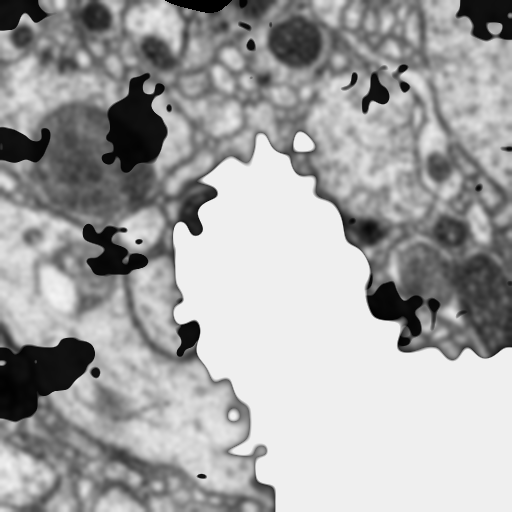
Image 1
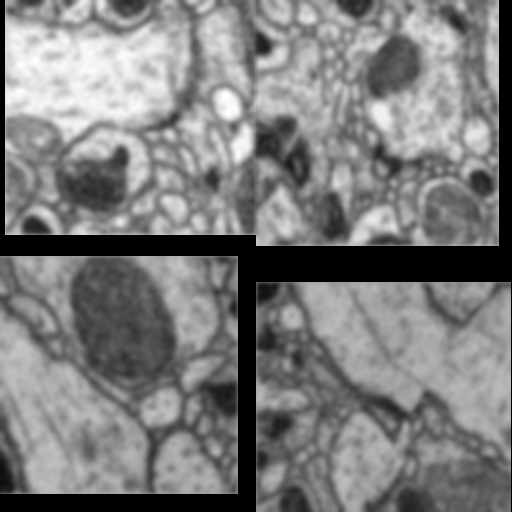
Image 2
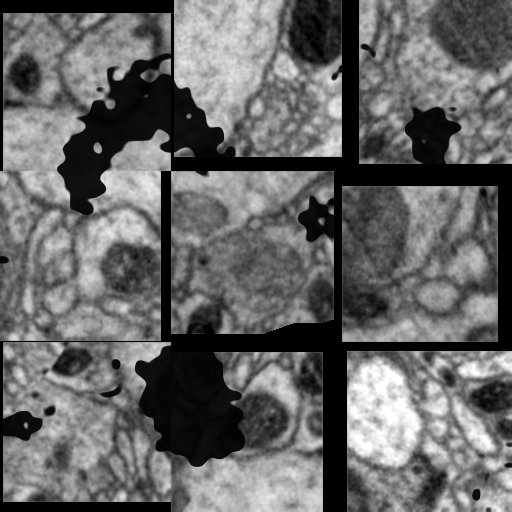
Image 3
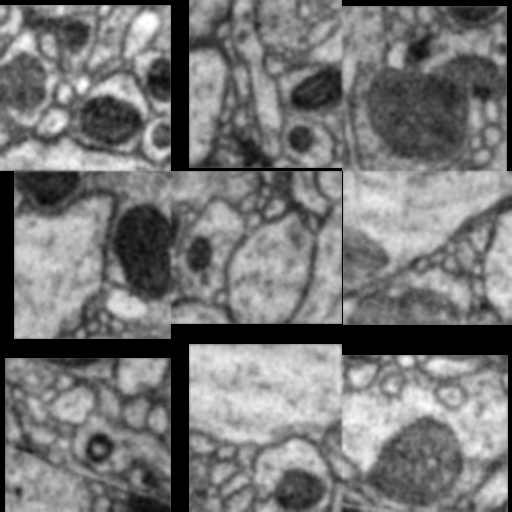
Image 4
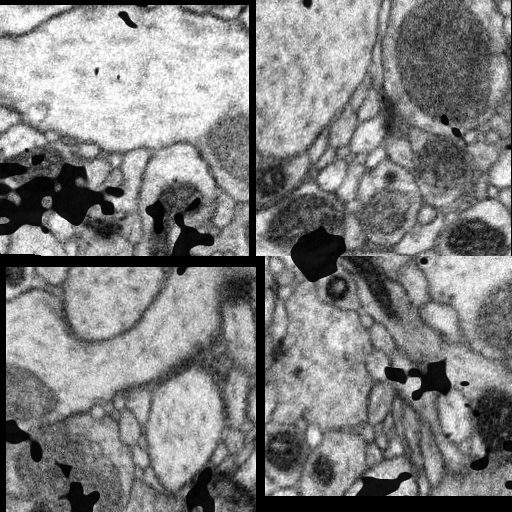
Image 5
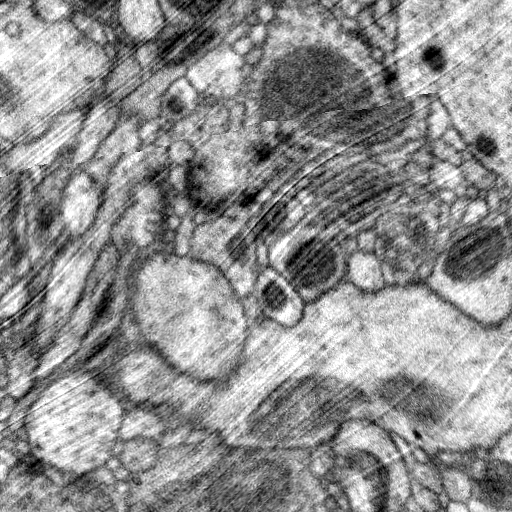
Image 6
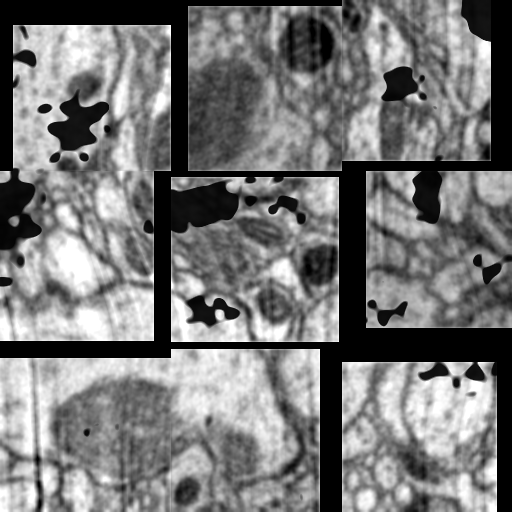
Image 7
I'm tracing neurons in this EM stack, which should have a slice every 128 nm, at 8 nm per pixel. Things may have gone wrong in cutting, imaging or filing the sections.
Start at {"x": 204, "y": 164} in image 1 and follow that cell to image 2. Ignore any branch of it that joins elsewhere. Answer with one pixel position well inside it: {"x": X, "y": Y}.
{"x": 195, "y": 374}

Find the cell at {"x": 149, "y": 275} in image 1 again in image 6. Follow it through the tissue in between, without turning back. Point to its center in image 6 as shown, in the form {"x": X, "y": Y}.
{"x": 191, "y": 305}

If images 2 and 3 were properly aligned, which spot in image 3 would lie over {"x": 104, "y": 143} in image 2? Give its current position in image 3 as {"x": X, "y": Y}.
{"x": 126, "y": 226}

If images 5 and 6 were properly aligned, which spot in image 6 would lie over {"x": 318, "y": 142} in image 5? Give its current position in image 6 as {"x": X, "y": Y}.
{"x": 503, "y": 179}

